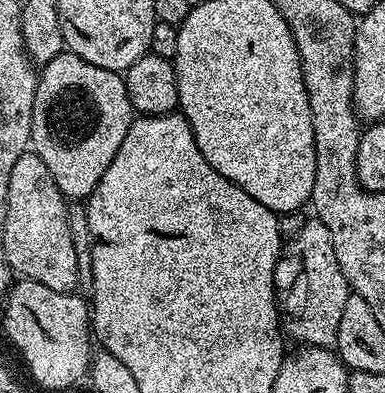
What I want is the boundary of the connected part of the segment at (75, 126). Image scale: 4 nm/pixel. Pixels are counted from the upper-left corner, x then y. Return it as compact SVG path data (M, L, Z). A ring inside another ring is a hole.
M65 49L53 61L42 64L38 72L30 146L45 161L49 173L53 173L53 181L57 181L57 189L61 189L64 199L85 201L97 189L97 181L109 169L109 161L117 157L117 149L121 149L121 141L129 133L132 118L133 108L124 76L118 71L101 69L101 65L89 65L89 61Z

